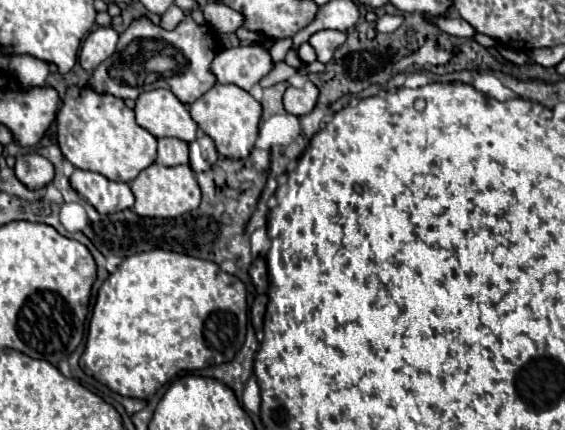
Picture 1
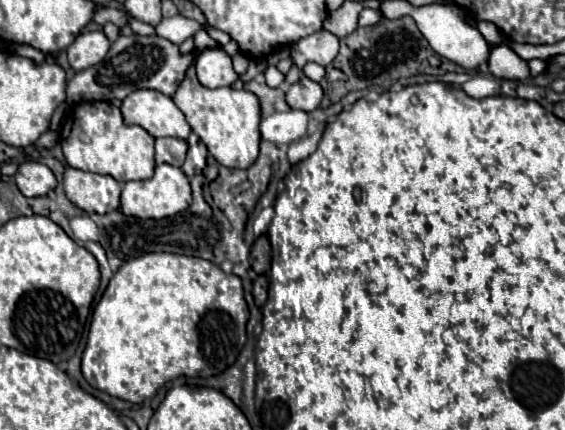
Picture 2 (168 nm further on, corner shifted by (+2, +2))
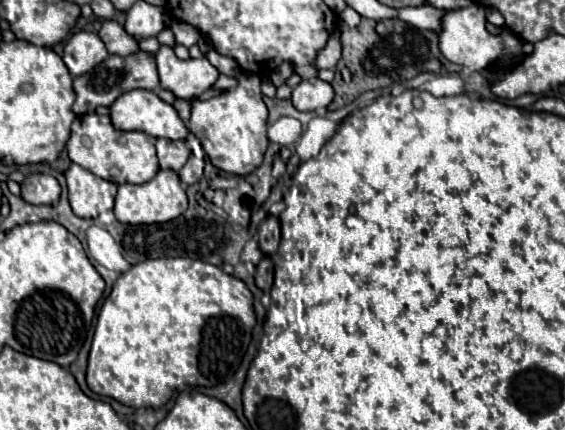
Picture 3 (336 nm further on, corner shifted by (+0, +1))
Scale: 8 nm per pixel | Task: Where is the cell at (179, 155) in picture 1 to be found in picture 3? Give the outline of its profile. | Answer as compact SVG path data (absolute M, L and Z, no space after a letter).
M156 139L156 151L158 151L158 159L160 159L160 169L180 171L190 157L190 149L186 147L184 141Z

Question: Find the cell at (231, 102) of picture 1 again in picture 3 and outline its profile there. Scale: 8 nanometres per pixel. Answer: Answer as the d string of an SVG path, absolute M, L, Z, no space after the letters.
M242 75L242 81L238 81L234 89L228 89L226 93L220 93L208 101L194 99L188 127L200 139L202 149L206 151L208 159L216 169L232 175L248 175L254 173L256 167L260 167L268 149L266 121L268 109L262 99L260 77Z

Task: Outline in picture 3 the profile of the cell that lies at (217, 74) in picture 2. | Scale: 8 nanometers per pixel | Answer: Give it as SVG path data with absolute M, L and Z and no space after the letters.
M162 45L156 55L156 67L160 87L172 91L178 99L190 99L208 91L220 75L218 69L208 63L208 59L202 57L182 61L166 45Z

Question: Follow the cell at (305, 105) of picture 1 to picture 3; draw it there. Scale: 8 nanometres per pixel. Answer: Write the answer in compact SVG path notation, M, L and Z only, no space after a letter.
M314 77L300 81L292 91L292 103L298 111L316 111L326 109L334 99L334 89L330 83Z

